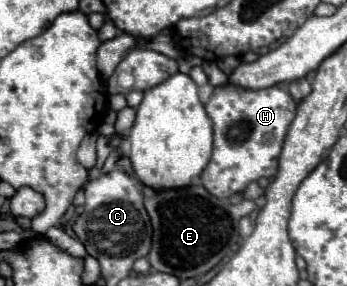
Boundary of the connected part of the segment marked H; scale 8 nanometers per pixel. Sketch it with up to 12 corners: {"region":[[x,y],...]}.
{"region":[[218,86],[200,180],[230,198],[272,178],[296,114],[280,86]]}

